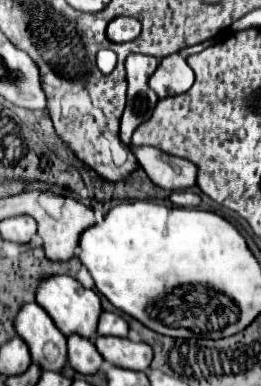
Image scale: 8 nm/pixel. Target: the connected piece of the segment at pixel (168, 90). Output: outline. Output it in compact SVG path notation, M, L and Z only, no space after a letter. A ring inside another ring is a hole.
M219 34L209 41L193 45L193 47L187 47L187 49L183 49L179 53L163 57L161 63L159 63L159 67L157 67L157 71L149 79L149 87L159 97L171 97L171 95L185 93L193 85L193 79L195 79L193 69L187 65L187 57L216 44L221 38L222 35Z

